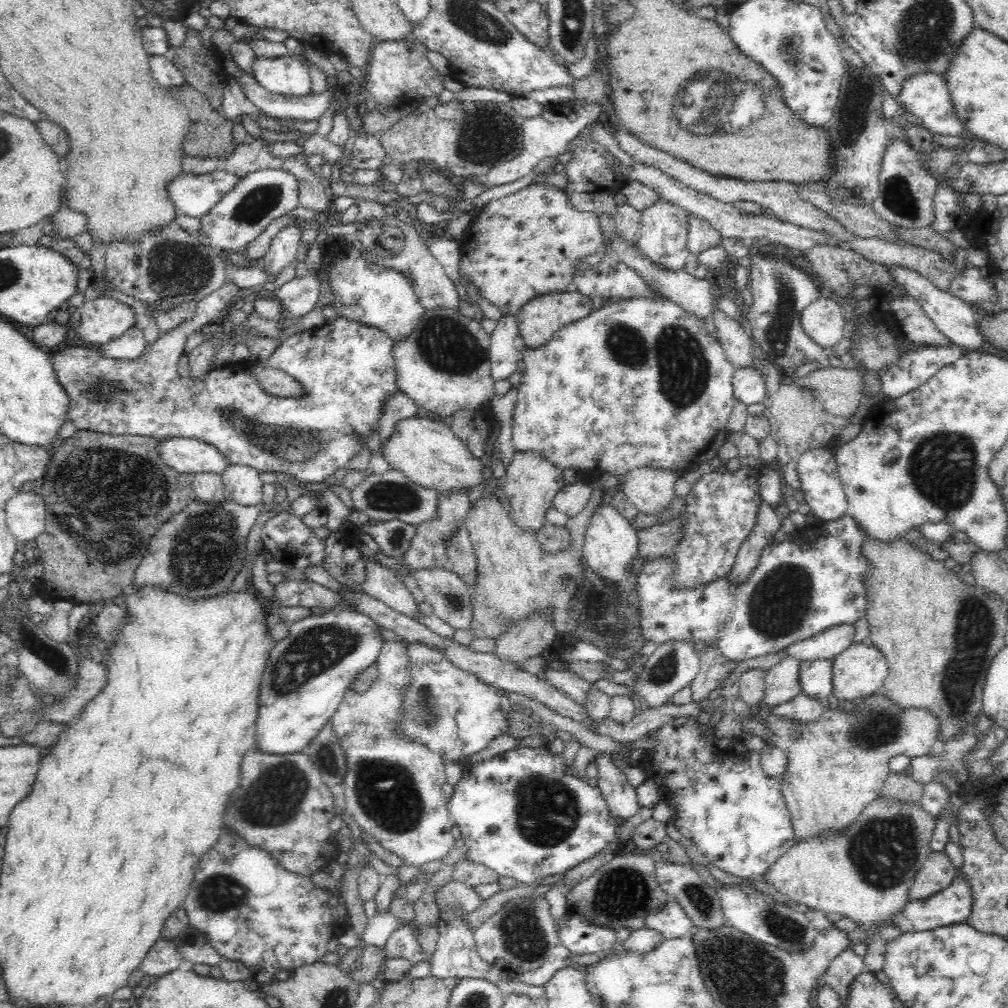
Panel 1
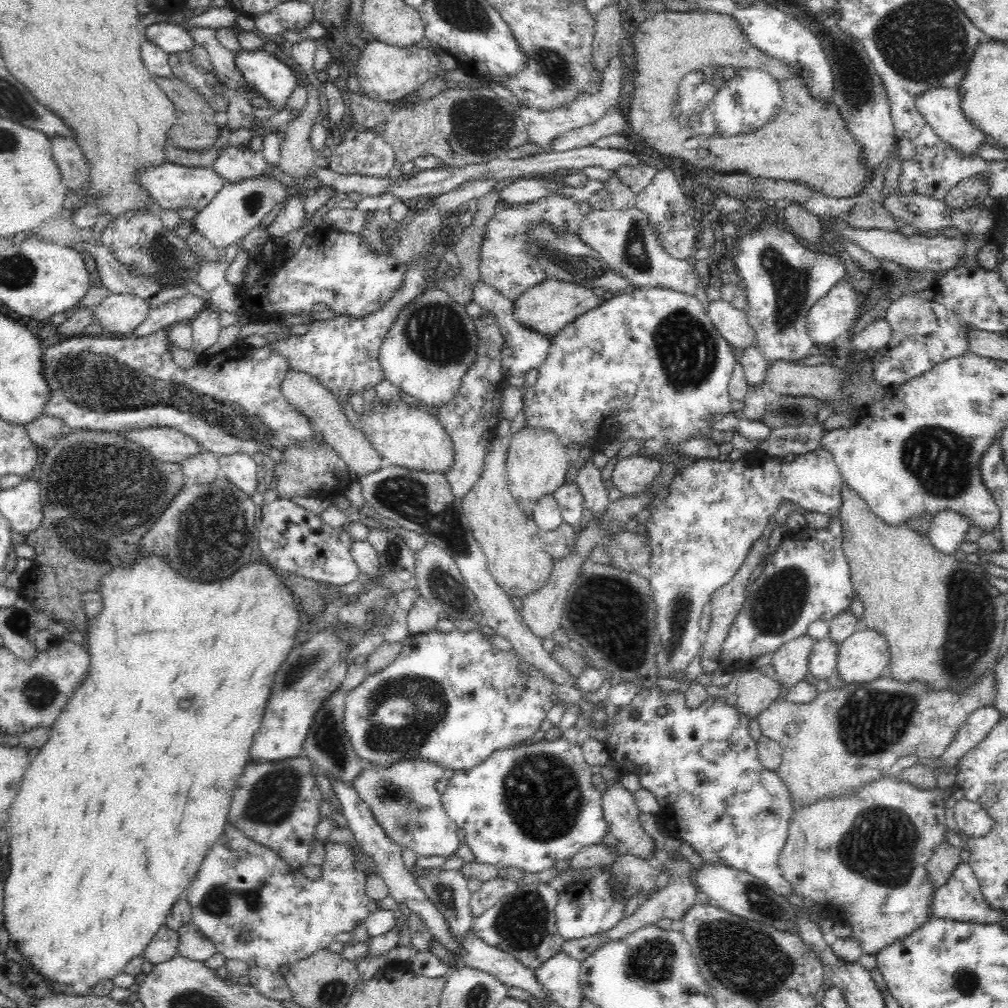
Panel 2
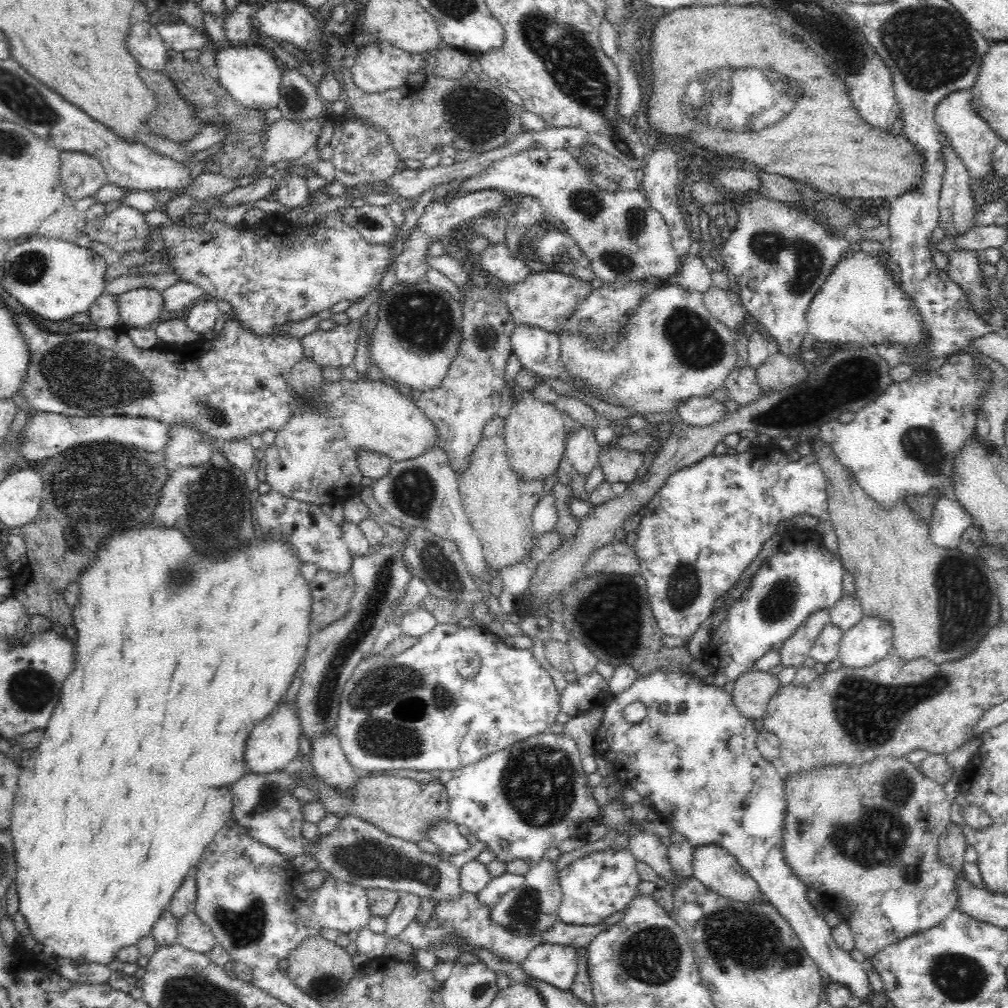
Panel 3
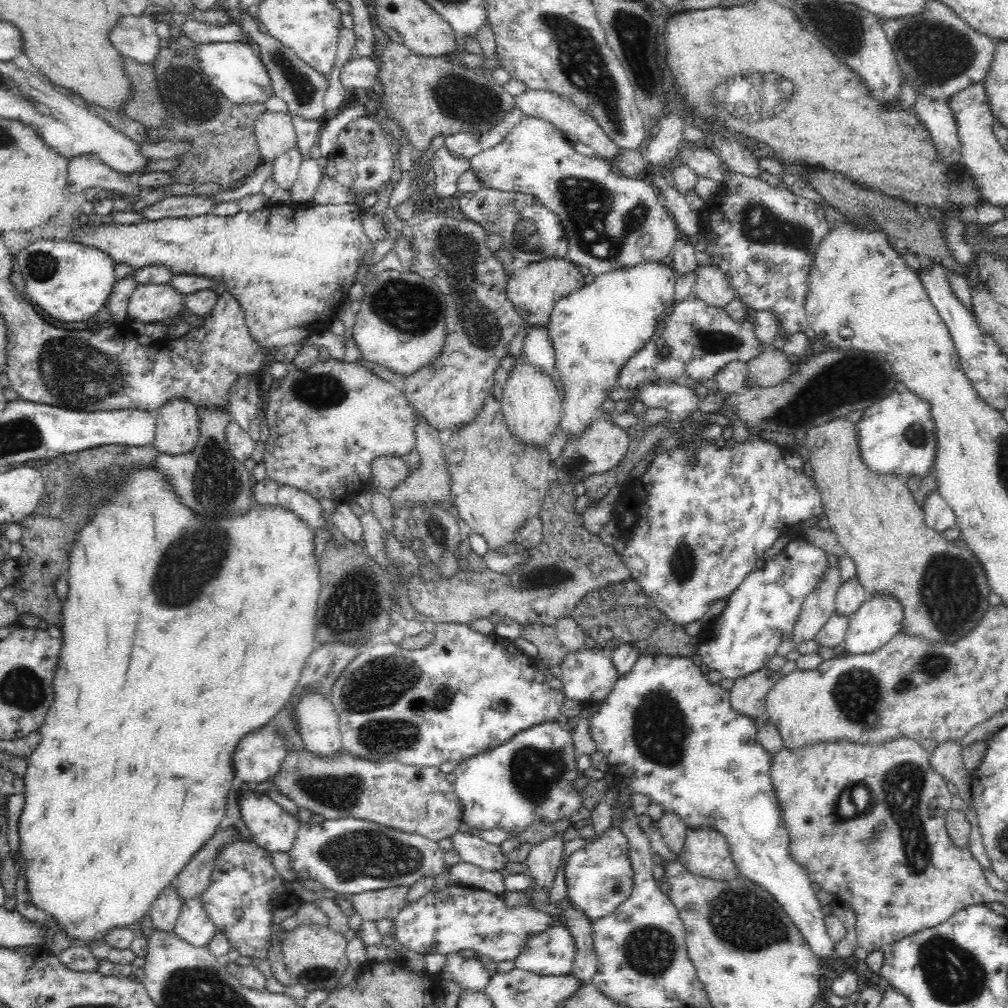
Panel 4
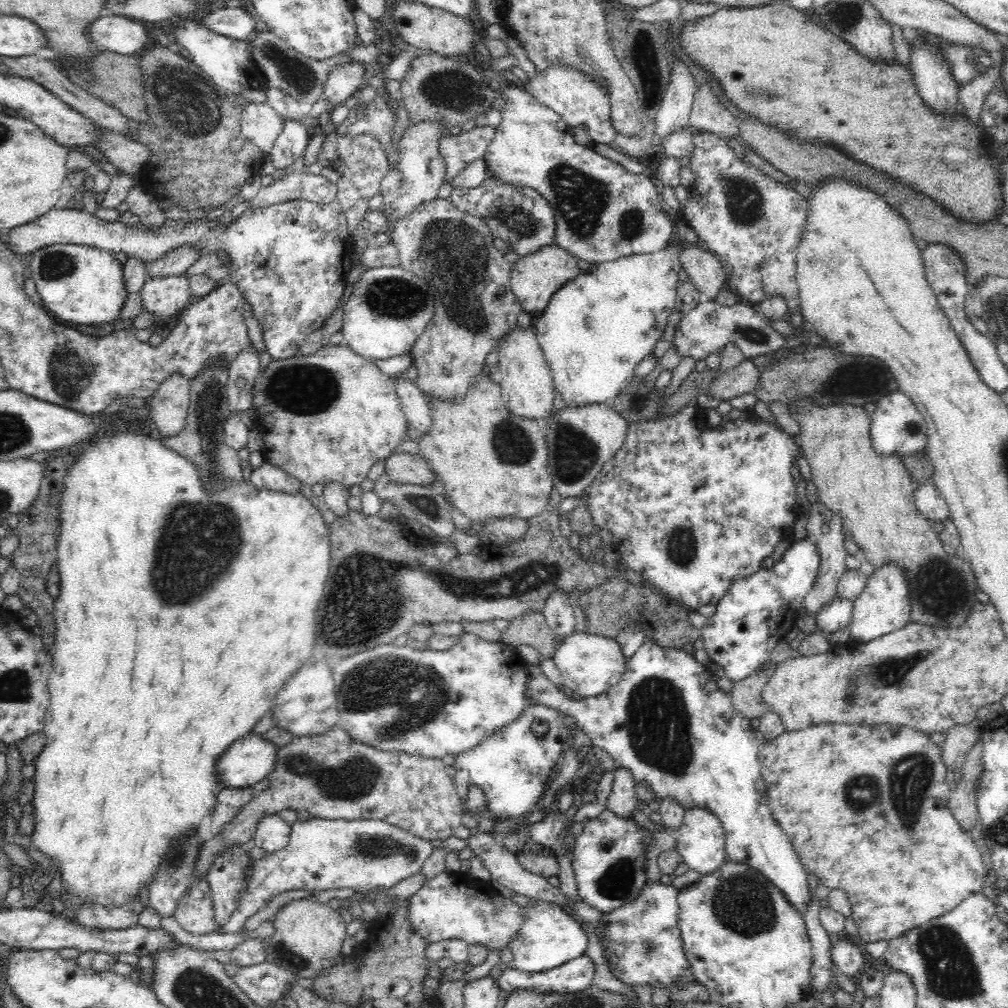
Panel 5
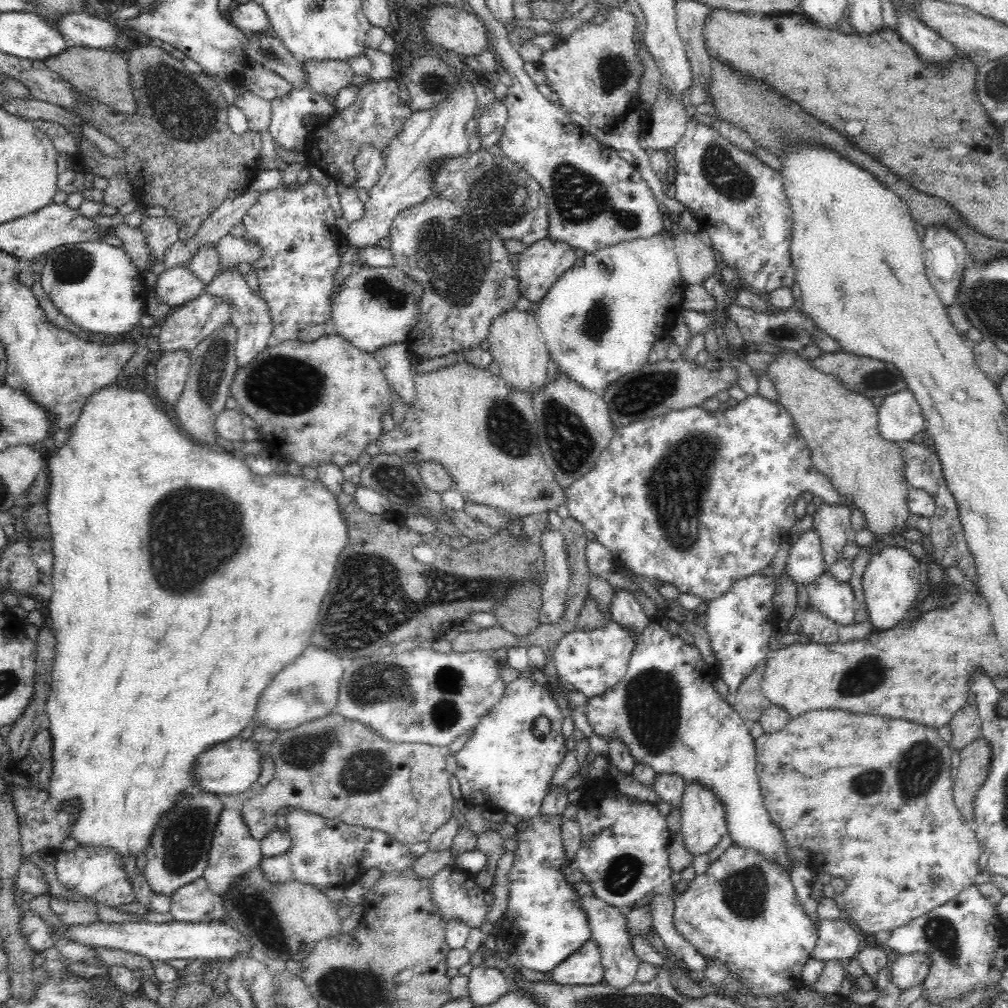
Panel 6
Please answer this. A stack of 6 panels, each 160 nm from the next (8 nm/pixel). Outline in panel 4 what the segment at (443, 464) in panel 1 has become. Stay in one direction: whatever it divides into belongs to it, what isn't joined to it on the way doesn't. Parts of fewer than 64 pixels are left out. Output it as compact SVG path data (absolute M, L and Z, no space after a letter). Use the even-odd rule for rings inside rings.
M330 359L327 362L316 361L313 367L308 370L296 369L293 363L287 365L288 373L282 379L273 381L270 389L270 398L268 404L267 426L270 430L270 438L265 444L263 465L266 467L266 475L270 481L276 484L288 485L297 488L301 492L306 492L315 500L322 501L328 499L333 502L347 503L362 491L366 491L371 477L371 465L374 460L380 456L396 456L407 458L407 456L416 449L416 425L418 415L405 397L405 393L396 390L392 384L378 377L370 369L358 365L358 363L348 363L345 361L336 361Z

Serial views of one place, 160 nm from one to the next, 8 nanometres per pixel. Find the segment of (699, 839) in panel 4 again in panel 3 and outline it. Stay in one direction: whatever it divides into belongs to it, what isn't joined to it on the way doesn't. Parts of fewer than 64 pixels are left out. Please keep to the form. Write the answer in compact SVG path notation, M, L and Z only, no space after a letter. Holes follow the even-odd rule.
M702 845L696 847L693 852L692 866L693 877L696 880L700 881L706 889L710 889L710 891L716 892L718 895L726 897L726 899L736 902L740 901L740 903L754 903L755 901L756 903L768 903L768 905L772 905L771 902L769 902L769 898L760 890L759 884L748 875L744 867L734 859L734 855L724 851L724 849L718 845Z

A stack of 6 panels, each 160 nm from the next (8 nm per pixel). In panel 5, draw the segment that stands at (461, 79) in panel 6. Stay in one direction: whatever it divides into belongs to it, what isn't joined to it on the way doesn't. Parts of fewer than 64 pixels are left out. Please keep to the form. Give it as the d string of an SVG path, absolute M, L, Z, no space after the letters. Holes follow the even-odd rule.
M422 121L410 124L400 140L398 157L382 179L379 194L383 198L383 211L390 222L398 222L408 216L416 207L438 197L438 188L442 186L446 167L442 163L442 155L438 153L438 140L448 126L442 123Z

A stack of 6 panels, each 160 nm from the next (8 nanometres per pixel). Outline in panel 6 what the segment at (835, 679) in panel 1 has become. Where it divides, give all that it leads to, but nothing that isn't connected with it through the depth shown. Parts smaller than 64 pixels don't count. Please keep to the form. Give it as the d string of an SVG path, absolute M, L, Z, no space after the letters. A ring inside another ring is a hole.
M889 546L873 554L869 561L862 578L866 622L874 625L874 632L880 632L912 620L914 616L910 610L923 582L923 570L918 560L902 547Z

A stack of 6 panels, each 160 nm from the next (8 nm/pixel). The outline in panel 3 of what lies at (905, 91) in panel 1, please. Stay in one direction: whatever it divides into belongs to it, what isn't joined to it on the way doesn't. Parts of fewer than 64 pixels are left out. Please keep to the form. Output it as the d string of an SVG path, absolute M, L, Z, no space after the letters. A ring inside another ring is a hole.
M968 89L952 92L942 98L934 108L935 129L944 136L946 143L958 155L958 159L967 166L967 173L971 178L974 176L984 178L986 174L993 173L990 167L990 156L995 146L1000 143L1000 138L970 107L970 100L971 92Z

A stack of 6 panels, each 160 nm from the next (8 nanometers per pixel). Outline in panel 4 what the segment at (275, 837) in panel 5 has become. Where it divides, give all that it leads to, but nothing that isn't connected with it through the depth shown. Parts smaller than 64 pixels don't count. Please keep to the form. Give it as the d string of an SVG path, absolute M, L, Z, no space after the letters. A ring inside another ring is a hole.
M237 782L238 807L244 825L250 830L251 840L268 852L287 852L292 850L299 822L288 811L282 809L268 794L256 792L255 784Z

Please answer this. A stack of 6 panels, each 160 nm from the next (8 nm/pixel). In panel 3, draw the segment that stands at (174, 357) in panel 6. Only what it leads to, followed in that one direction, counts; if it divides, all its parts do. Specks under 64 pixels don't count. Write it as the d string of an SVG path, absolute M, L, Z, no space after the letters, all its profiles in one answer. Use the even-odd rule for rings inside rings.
M172 425L170 434L170 442L163 454L171 467L198 468L212 460L217 448L204 433L194 428L183 428L182 425Z

